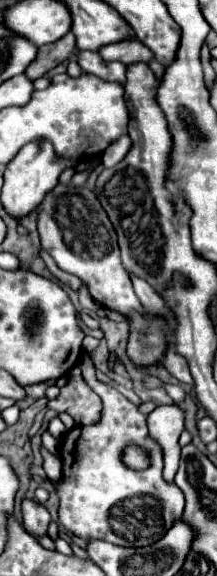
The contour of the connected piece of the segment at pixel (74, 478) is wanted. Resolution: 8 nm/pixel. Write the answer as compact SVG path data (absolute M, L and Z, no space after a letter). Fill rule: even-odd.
M81 360L79 368L83 370L83 378L85 382L93 388L93 392L97 396L101 396L103 400L103 414L99 424L95 426L75 426L71 432L67 432L67 436L77 436L75 438L75 450L71 452L73 456L73 464L71 462L63 462L63 478L57 484L57 494L59 494L59 522L77 538L89 542L89 540L107 540L107 542L115 542L119 546L149 546L155 540L163 538L163 532L167 532L167 528L171 528L173 520L179 518L183 514L183 506L185 506L185 498L183 492L179 488L175 488L175 484L167 484L161 476L163 472L163 452L159 448L159 444L155 440L151 440L149 436L143 438L143 422L147 422L147 416L135 406L131 404L119 390L115 390L109 384L103 384L95 378L95 366L91 360ZM129 444L139 444L145 446L151 452L151 468L143 470L143 472L133 472L129 468L125 468L125 464L121 464L121 450Z

